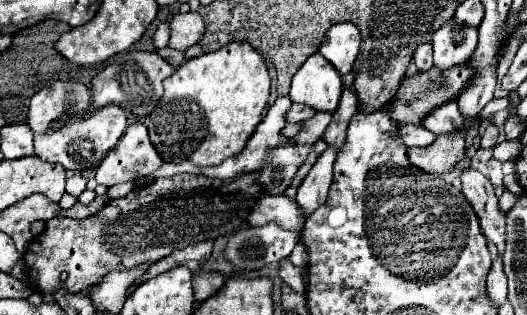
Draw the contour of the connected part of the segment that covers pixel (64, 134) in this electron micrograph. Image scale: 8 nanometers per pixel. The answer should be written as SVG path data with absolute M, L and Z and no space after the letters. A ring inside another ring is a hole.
M57 81L49 87L43 87L31 97L27 125L33 131L35 155L43 161L59 163L65 169L87 169L95 167L113 145L123 137L127 129L125 111L117 105L107 105L101 109L93 109L91 93L83 83L75 81ZM65 117L67 121L59 129L51 129L51 123Z

